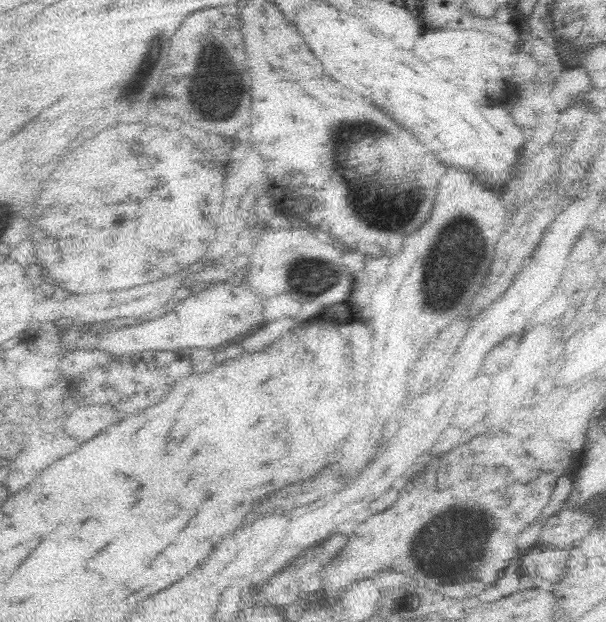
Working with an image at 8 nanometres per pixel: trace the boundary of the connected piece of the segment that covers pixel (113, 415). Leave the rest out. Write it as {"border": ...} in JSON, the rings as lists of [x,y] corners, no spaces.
{"border":[[[96,404],[81,406],[65,422],[65,432],[77,440],[91,440],[103,428],[121,420],[121,414],[115,408],[101,408]]]}

